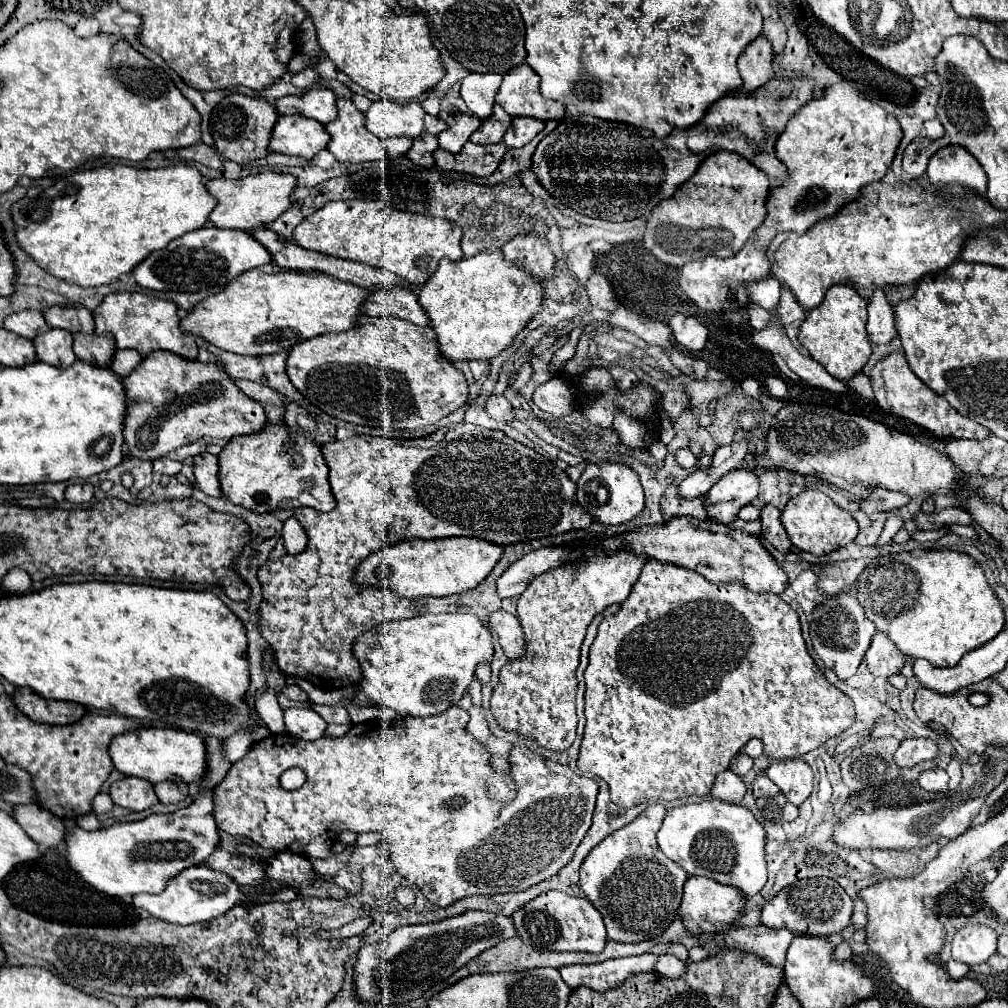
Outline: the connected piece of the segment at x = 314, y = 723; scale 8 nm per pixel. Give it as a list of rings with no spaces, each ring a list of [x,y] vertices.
[[[292,707],[284,711],[284,725],[288,733],[304,741],[316,741],[326,733],[328,723],[308,707]]]

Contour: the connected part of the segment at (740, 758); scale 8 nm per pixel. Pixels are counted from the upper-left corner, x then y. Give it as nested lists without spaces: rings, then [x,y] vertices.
[[[738,753],[738,755],[732,759],[732,771],[734,771],[736,775],[744,775],[744,773],[748,773],[750,767],[752,767],[752,759],[750,759],[748,755]]]

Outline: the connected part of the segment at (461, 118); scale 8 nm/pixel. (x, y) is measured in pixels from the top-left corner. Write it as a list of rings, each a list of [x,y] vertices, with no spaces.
[[[446,95],[442,97],[440,115],[442,121],[448,123],[448,131],[442,131],[438,135],[438,143],[442,149],[450,153],[458,153],[468,137],[480,127],[480,119],[466,107],[460,95]]]

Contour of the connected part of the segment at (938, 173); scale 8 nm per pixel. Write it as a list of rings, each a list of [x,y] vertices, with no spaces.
[[[948,145],[936,151],[928,163],[928,177],[936,187],[956,183],[974,193],[986,193],[986,173],[962,145]]]

